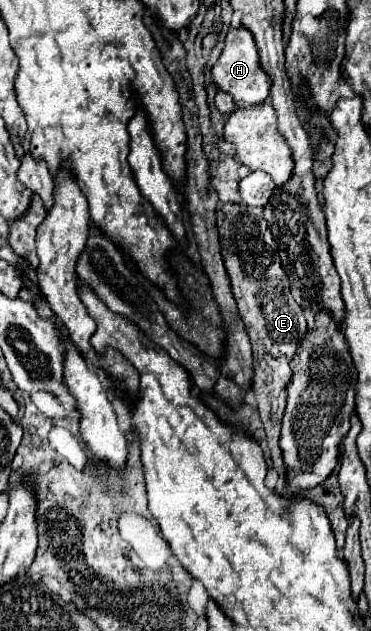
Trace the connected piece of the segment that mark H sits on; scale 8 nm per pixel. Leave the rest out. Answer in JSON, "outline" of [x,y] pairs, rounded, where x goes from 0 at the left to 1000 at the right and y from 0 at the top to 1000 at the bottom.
{"outline":[[[625,44],[609,57],[609,73],[604,82],[593,86],[582,105],[571,108],[571,120],[582,136],[598,146],[615,146],[631,155],[631,165],[642,171],[674,171],[690,165],[706,165],[722,152],[728,152],[728,136],[733,136],[733,124],[706,111],[701,105],[701,89],[695,89],[695,76],[685,67],[685,57],[674,48],[663,44]]]}

